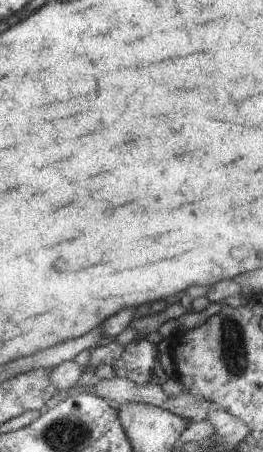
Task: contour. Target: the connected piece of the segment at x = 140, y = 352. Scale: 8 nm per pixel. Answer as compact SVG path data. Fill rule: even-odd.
M137 337L124 347L121 358L112 365L115 375L143 385L151 379L157 354L153 341Z

